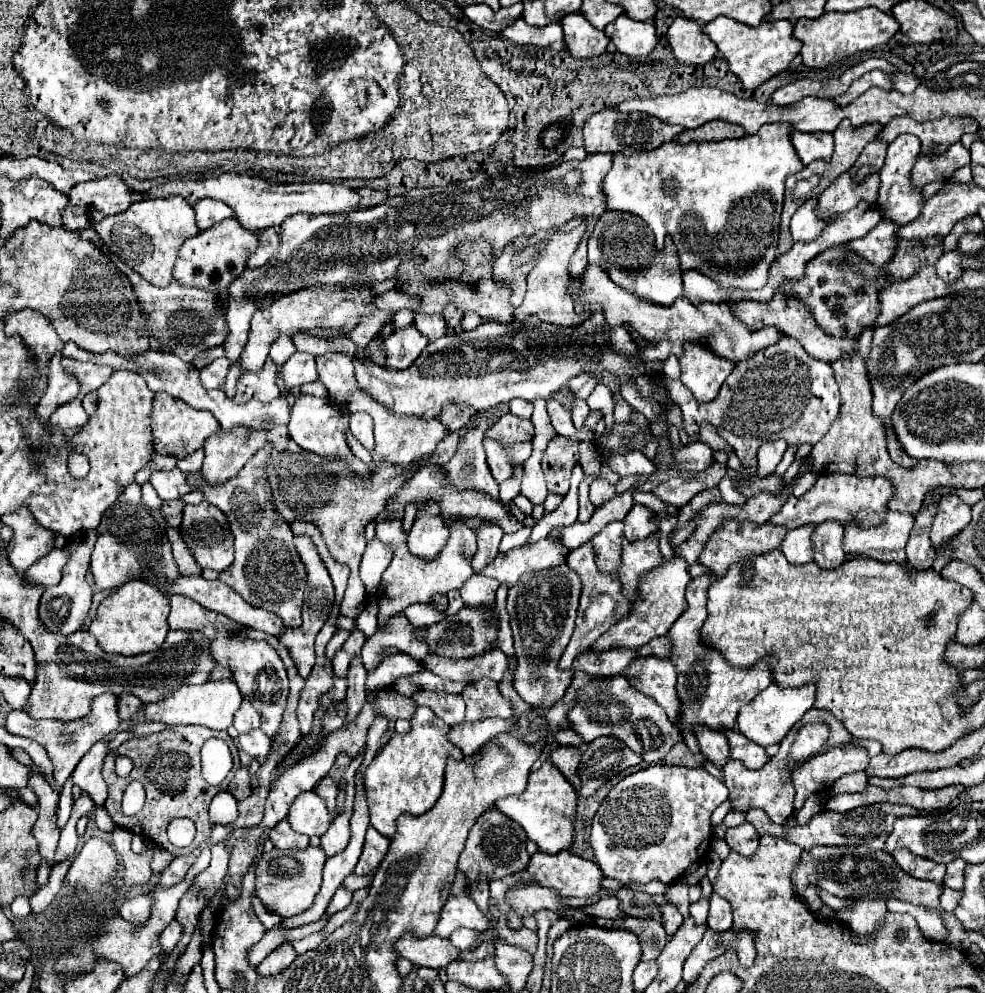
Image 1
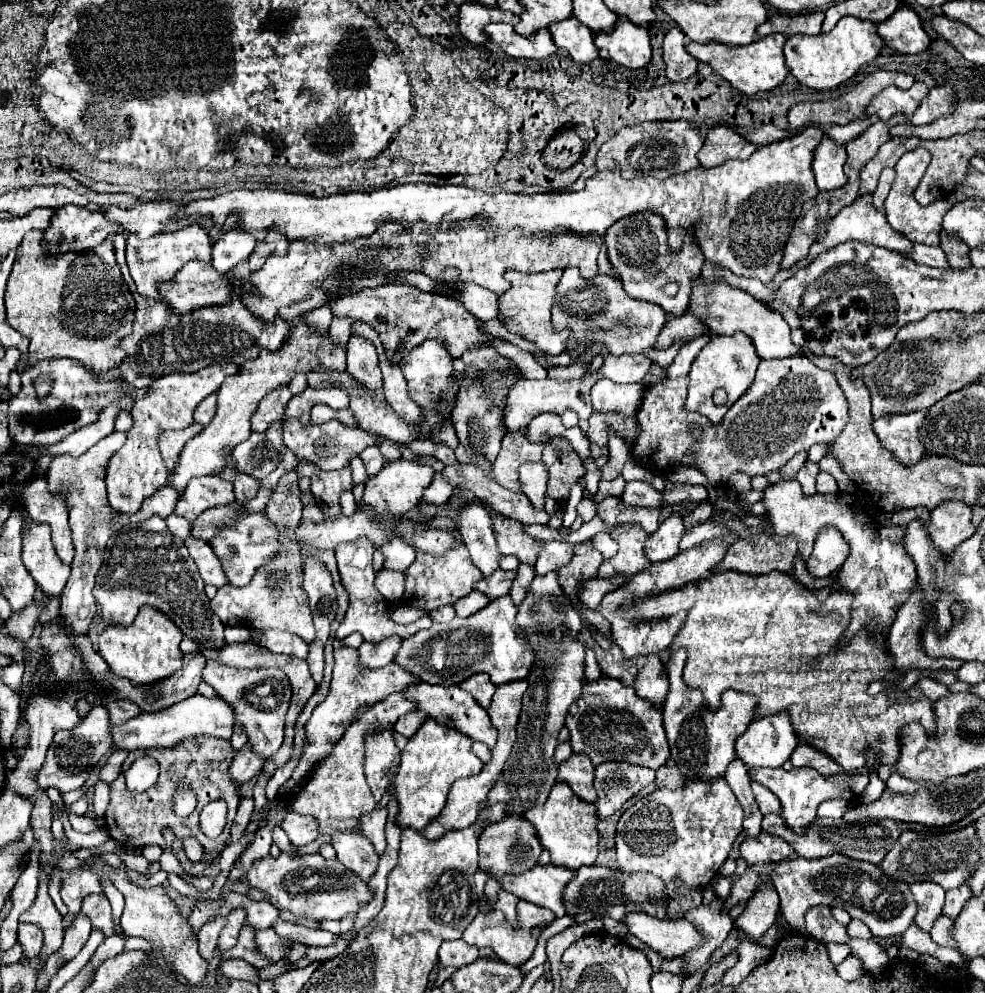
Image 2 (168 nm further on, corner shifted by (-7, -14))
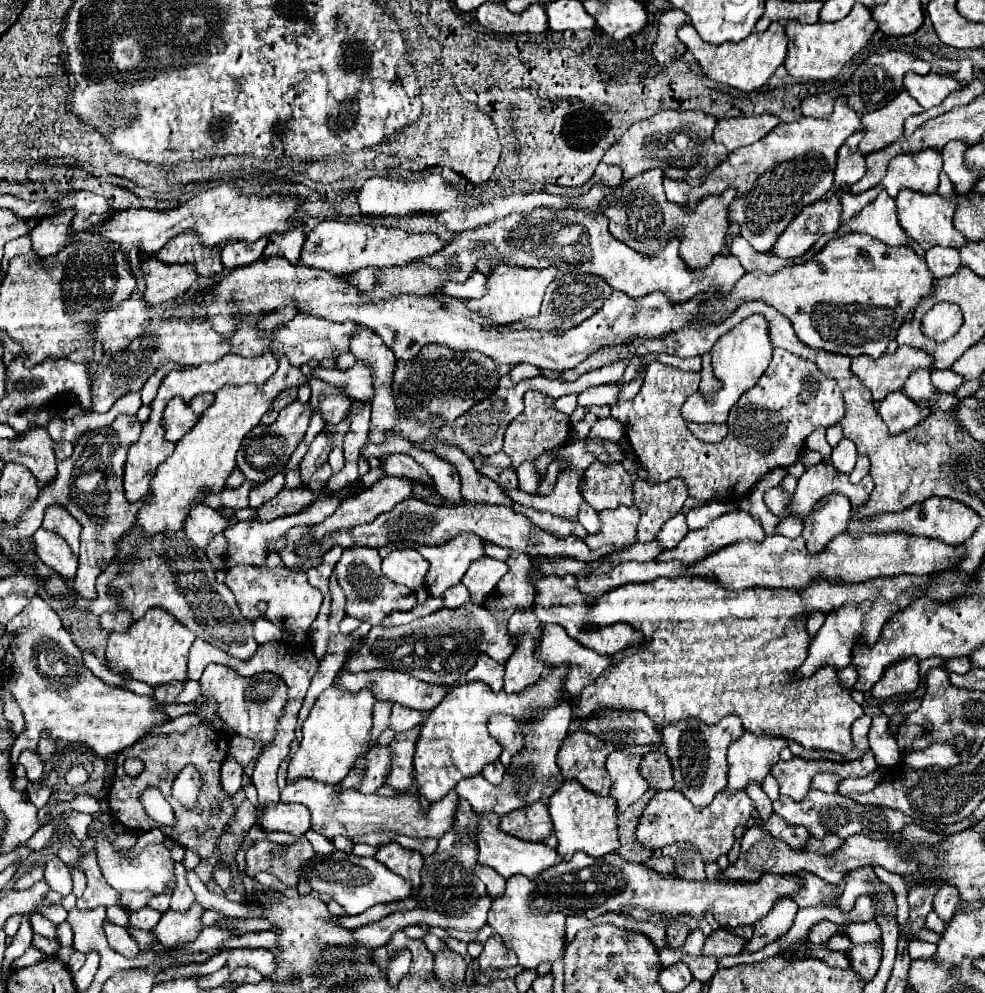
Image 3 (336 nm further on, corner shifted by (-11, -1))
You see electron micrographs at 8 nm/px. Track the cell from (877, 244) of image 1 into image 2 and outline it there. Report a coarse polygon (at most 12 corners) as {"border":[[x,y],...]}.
{"border":[[920,246],[908,258],[924,266],[950,268],[944,250]]}

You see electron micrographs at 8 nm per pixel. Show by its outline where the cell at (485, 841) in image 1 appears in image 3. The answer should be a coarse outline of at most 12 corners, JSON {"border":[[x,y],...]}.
{"border":[[544,801],[500,817],[500,831],[544,841],[552,821]]}

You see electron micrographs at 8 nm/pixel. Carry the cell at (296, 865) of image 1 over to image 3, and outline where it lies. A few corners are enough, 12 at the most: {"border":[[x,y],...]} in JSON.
{"border":[[316,855],[300,879],[346,915],[412,895],[376,859]]}

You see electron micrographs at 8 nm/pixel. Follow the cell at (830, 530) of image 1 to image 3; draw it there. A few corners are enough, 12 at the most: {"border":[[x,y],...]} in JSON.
{"border":[[830,495],[804,521],[810,553],[822,553],[832,537],[848,533],[852,505]]}

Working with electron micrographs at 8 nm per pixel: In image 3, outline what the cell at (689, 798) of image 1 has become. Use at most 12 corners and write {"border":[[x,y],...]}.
{"border":[[676,789],[644,807],[636,839],[658,851],[692,843],[716,861],[754,811],[744,791],[702,809]]}

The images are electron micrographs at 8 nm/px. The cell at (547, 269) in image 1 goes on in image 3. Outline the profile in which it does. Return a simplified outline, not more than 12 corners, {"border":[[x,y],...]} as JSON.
{"border":[[496,265],[488,293],[470,299],[498,325],[540,313],[558,267]]}

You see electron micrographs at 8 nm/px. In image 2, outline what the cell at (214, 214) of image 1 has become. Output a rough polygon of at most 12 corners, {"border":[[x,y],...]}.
{"border":[[230,230],[214,242],[212,266],[228,274],[250,258],[256,238]]}

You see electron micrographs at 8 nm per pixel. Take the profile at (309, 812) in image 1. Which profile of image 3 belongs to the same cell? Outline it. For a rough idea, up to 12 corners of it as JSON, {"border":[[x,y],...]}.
{"border":[[300,803],[266,805],[260,823],[266,831],[296,837],[312,827]]}

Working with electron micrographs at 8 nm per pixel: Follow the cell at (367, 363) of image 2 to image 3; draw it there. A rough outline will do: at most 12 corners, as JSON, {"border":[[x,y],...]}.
{"border":[[356,361],[348,371],[314,367],[318,379],[346,387],[358,401],[374,397],[374,369]]}

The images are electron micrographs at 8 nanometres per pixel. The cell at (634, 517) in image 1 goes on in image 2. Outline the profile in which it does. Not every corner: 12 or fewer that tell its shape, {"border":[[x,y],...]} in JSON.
{"border":[[672,514],[646,540],[646,558],[664,562],[678,554],[684,526]]}

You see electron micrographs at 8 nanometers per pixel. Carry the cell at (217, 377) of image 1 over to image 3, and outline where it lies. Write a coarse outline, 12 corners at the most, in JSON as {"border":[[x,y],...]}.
{"border":[[212,393],[198,395],[190,401],[196,415],[212,405]]}

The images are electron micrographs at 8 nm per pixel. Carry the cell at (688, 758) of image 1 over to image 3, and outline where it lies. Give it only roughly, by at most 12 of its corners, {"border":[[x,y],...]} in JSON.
{"border":[[662,751],[646,753],[642,775],[656,791],[672,789],[672,765]]}

